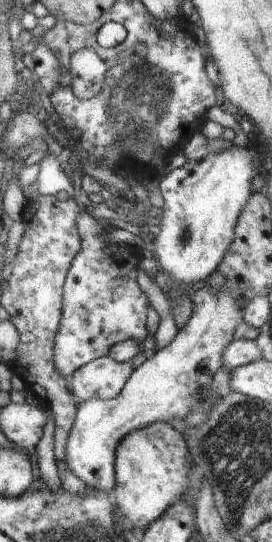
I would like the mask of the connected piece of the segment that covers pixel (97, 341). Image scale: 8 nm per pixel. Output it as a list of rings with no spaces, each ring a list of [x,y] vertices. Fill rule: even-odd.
[[[84,209],[77,224],[82,248],[65,285],[64,317],[55,346],[57,370],[69,378],[92,360],[107,355],[117,342],[133,339],[142,344],[148,336],[145,322],[150,305],[137,284],[140,250],[111,242],[104,228]]]

